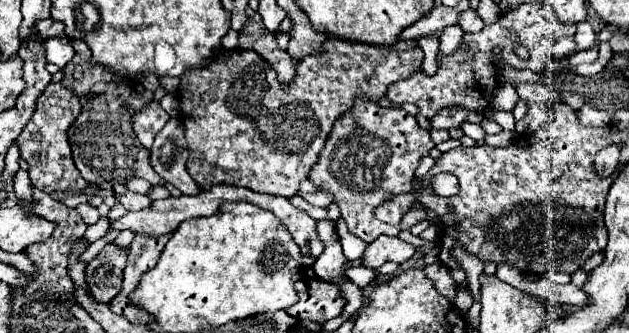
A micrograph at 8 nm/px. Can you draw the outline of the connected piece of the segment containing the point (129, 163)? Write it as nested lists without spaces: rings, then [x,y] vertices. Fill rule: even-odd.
[[[83,41],[81,47],[75,47],[75,57],[63,71],[65,79],[61,83],[75,89],[83,105],[79,119],[67,133],[73,149],[73,161],[83,179],[89,183],[109,181],[123,185],[133,177],[143,177],[151,185],[161,185],[163,179],[149,163],[149,151],[139,143],[131,129],[133,113],[153,101],[153,91],[147,91],[137,81],[121,79],[121,75],[115,75],[115,71],[101,67],[99,63],[91,63],[91,51]]]

